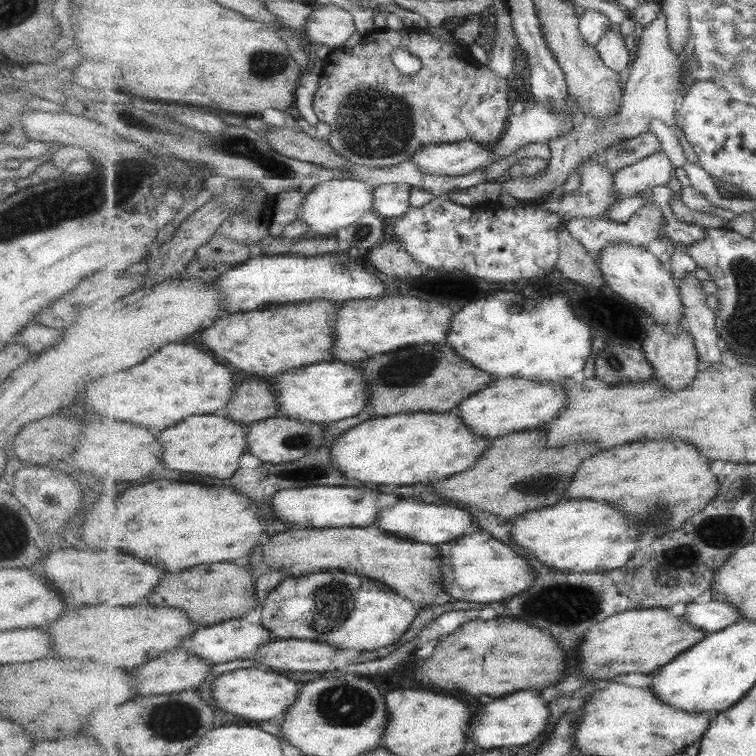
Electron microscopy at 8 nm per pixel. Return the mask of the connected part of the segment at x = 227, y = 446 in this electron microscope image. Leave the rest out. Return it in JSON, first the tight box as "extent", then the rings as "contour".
{"extent":[159,413,248,480],"contour":[[[222,413],[190,416],[177,426],[161,431],[159,442],[163,447],[163,466],[169,470],[188,472],[225,480],[235,476],[241,468],[239,458],[246,452],[248,424],[237,422]]]}

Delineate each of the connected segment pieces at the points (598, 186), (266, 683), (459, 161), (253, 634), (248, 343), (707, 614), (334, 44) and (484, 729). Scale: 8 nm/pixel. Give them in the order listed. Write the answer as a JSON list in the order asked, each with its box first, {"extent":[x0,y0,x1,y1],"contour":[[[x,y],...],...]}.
[{"extent":[543,155,621,224],"contour":[[[596,155],[579,168],[579,176],[581,186],[575,192],[566,194],[563,200],[545,198],[543,208],[551,214],[559,214],[565,224],[575,218],[608,218],[607,209],[621,200],[613,189],[615,173],[602,166]]]},{"extent":[211,668,303,720],"contour":[[[243,668],[219,676],[211,684],[213,701],[219,709],[249,720],[273,720],[279,714],[285,714],[295,704],[303,682],[289,680],[293,676],[279,676],[273,672],[263,672],[259,668]]]},{"extent":[410,141,494,176],"contour":[[[473,141],[429,145],[410,158],[423,172],[440,176],[461,176],[493,164],[494,151]]]},{"extent":[181,617,276,664],"contour":[[[244,617],[231,619],[211,625],[210,627],[196,628],[195,632],[183,639],[181,646],[186,648],[191,654],[196,654],[199,658],[215,664],[231,662],[238,658],[250,658],[255,656],[258,648],[266,642],[276,640],[270,630],[267,630],[262,623],[249,623]]]},{"extent":[201,300,341,378],"contour":[[[311,300],[270,305],[261,310],[237,311],[219,316],[201,334],[205,348],[217,354],[217,358],[238,371],[256,374],[260,377],[276,378],[288,370],[335,360],[332,348],[335,344],[336,312],[341,306],[332,300]]]},{"extent":[682,599,740,635],"contour":[[[712,599],[709,602],[688,603],[682,618],[687,624],[704,630],[708,635],[739,622],[740,612],[730,602]]]},{"extent":[302,4,357,50],"contour":[[[334,4],[315,9],[306,19],[302,33],[311,47],[325,44],[336,50],[357,32],[353,14]]]},{"extent":[463,689,550,755],"contour":[[[526,689],[517,691],[515,694],[495,699],[486,704],[473,715],[467,746],[463,748],[464,755],[470,755],[477,750],[491,750],[507,748],[512,749],[519,746],[527,746],[533,740],[537,740],[543,732],[547,732],[550,717],[549,703],[545,702],[537,692]]]}]

